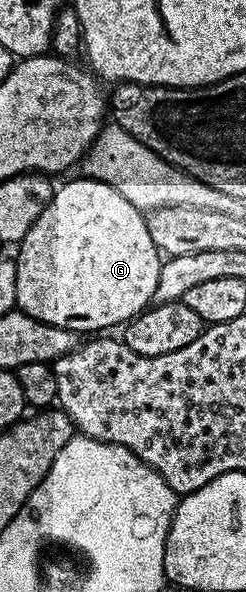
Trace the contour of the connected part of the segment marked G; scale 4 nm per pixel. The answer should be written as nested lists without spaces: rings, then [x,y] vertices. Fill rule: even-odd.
[[[81,177],[59,186],[32,229],[16,247],[17,310],[48,325],[79,333],[102,333],[105,327],[125,325],[151,306],[164,262],[148,233],[146,215],[130,204],[112,185]]]

